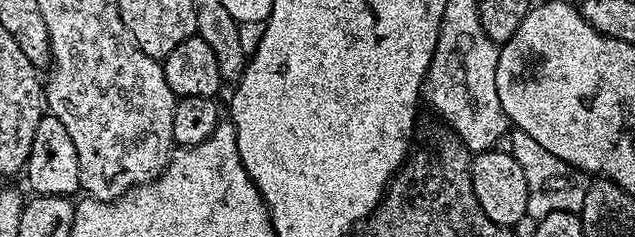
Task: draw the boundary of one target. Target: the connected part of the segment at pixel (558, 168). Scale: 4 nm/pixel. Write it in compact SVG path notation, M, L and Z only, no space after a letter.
M515 130L510 133L510 140L511 156L517 162L517 166L525 170L525 182L529 186L527 215L539 221L554 212L582 213L589 183L588 173L561 162L561 158L549 154L549 150L545 150L541 142L529 138L529 134Z

